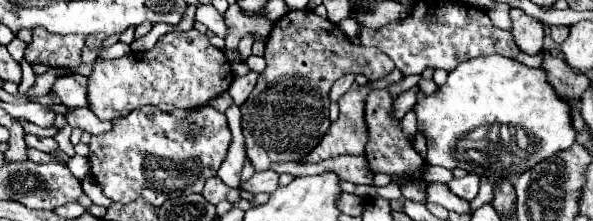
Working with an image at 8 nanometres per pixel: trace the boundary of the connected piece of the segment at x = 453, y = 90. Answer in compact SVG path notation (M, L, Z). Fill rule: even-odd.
M482 56L458 64L448 72L446 84L412 108L418 116L418 130L426 136L428 164L438 164L448 170L462 168L476 172L490 180L512 178L522 174L534 164L566 150L576 140L576 130L570 124L570 108L556 96L556 90L546 82L546 74L540 68L526 68L504 56ZM492 124L522 126L532 138L532 154L522 164L500 164L500 160L488 158L484 164L474 160L472 140L486 136Z

